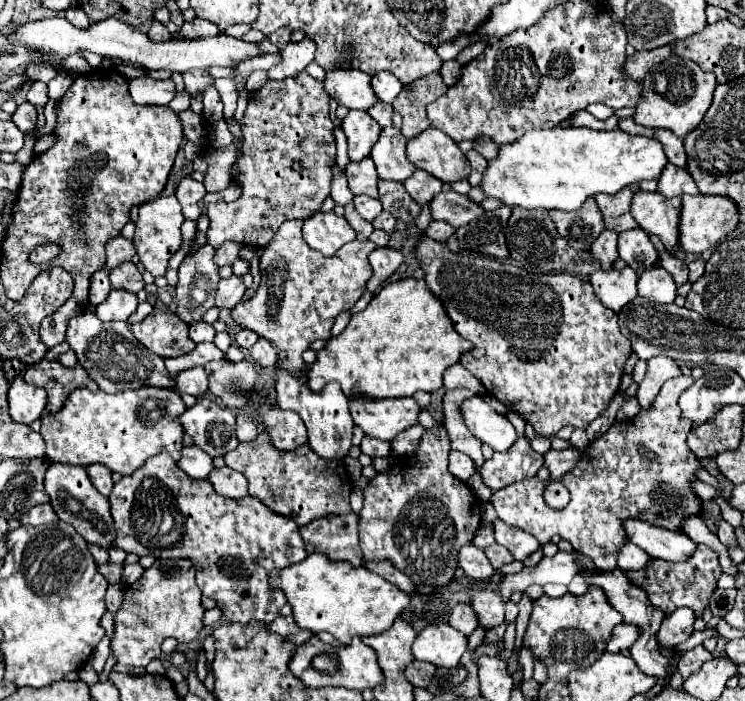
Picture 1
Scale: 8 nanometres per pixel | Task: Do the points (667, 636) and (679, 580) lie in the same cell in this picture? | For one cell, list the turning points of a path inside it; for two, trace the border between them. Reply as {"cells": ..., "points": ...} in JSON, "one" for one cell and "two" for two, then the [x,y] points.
{"cells":"two","points":[[662,615],[669,616],[669,614],[676,611],[676,609],[687,607],[694,610],[695,616],[697,618]]}

